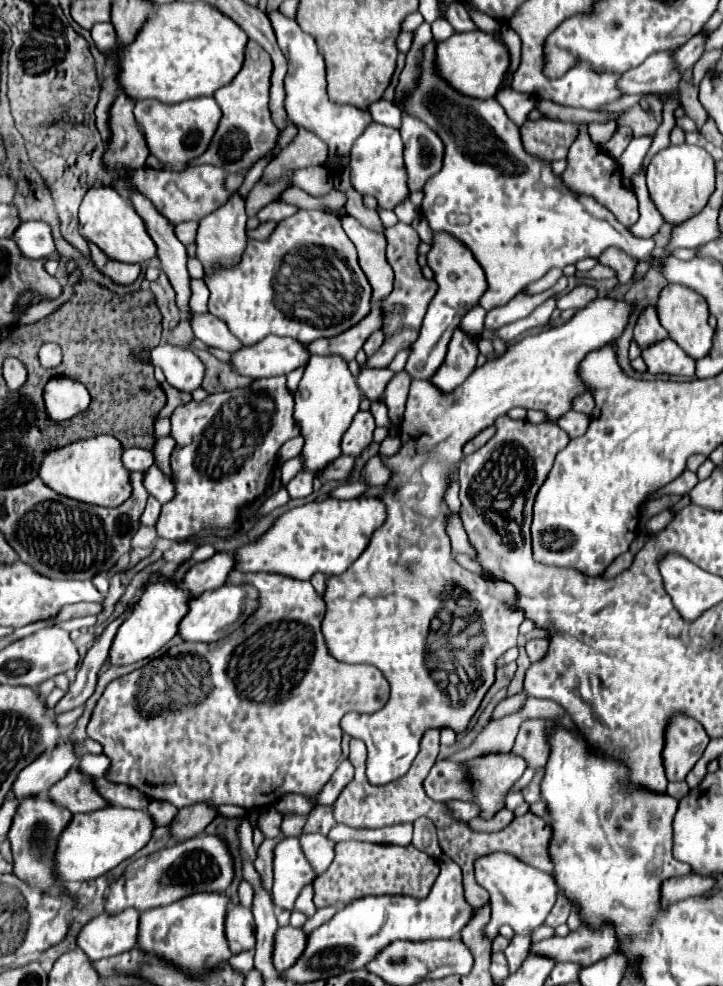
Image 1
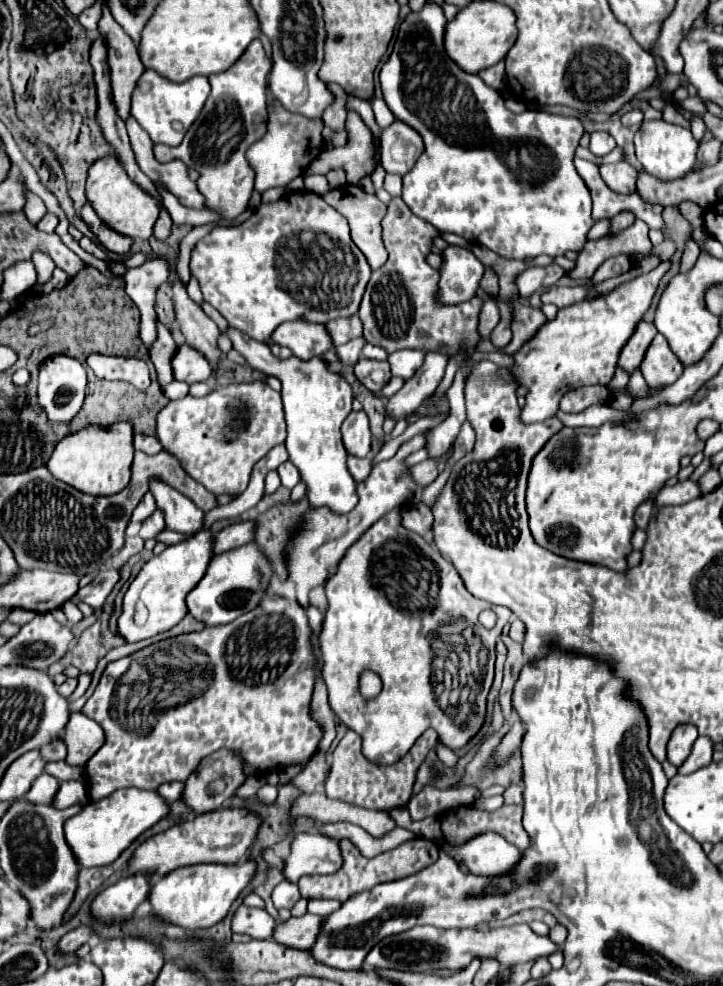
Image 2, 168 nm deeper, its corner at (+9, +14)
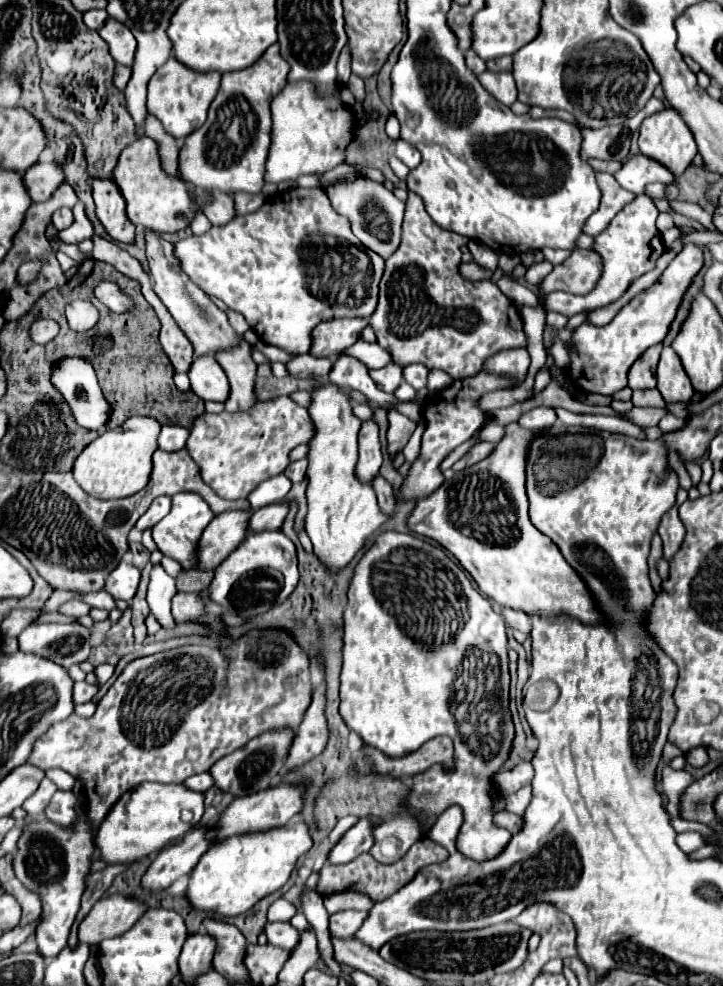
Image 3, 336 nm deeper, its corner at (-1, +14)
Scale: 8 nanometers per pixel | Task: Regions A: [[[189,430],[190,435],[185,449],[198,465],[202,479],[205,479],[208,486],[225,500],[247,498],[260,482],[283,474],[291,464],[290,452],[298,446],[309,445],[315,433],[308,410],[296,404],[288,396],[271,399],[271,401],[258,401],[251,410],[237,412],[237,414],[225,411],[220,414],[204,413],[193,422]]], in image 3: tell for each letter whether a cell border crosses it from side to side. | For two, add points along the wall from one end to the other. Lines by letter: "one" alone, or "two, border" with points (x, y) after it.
A: one

